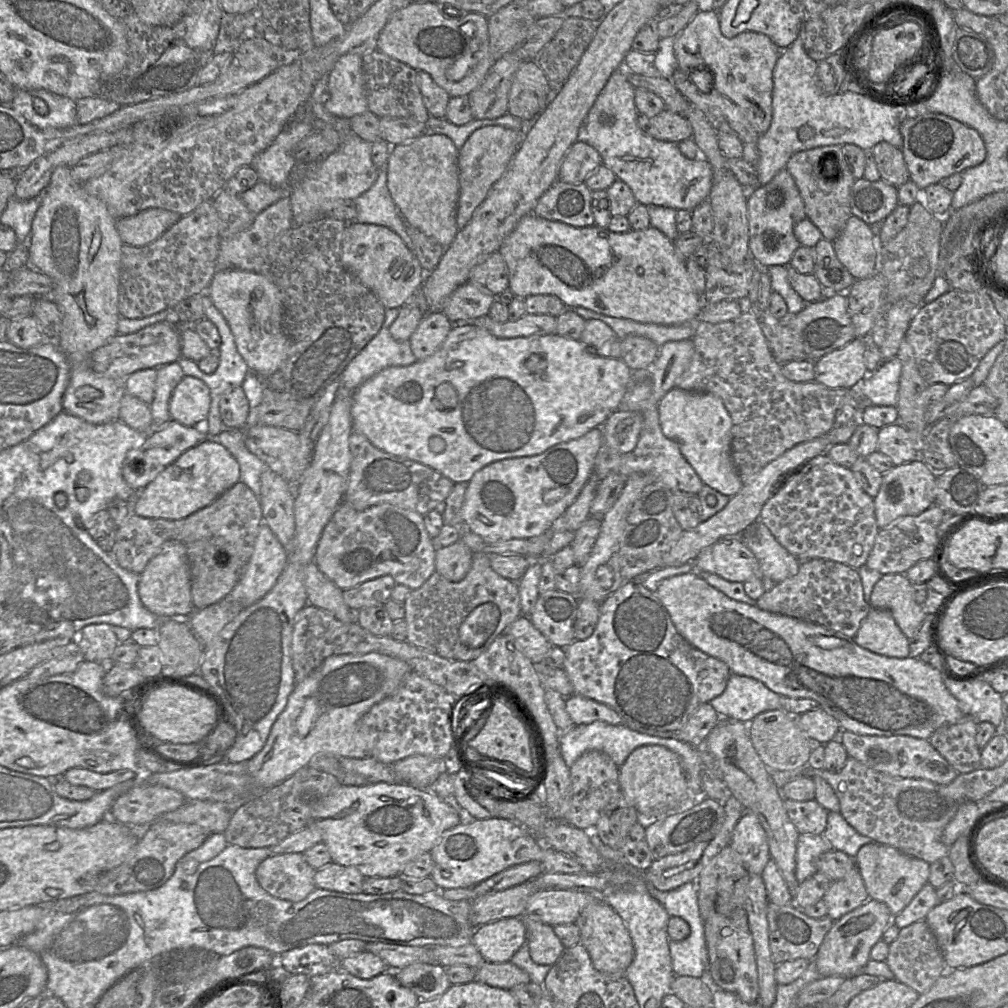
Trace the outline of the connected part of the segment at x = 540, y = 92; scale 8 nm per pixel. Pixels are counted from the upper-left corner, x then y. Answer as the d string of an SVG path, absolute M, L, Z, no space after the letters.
M523 61L512 80L508 113L524 122L533 122L548 105L551 88L537 61Z

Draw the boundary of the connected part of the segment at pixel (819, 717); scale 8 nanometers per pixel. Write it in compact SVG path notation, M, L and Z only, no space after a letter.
M822 707L794 716L798 726L812 742L826 744L838 737L839 722Z

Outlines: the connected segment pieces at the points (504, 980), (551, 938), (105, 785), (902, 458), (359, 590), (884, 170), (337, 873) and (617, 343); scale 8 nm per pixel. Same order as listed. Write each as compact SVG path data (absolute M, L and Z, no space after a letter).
M510 961L505 963L486 962L482 967L475 969L477 969L475 981L493 987L511 990L516 985L531 982L529 974Z
M525 916L523 921L527 928L527 942L532 960L540 965L554 965L565 950L554 927Z
M71 768L62 778L75 786L85 786L95 792L106 790L124 781L134 780L136 772L133 770L119 770L109 773L97 773L83 768Z
M898 422L878 430L877 451L887 455L895 466L918 458L918 446L909 431Z
M391 576L368 580L354 588L343 590L343 600L354 612L373 606L382 606L390 599L396 582Z
M883 141L873 147L872 153L882 180L895 187L910 180L902 149Z
M331 862L317 869L314 876L316 888L342 893L362 893L365 876L356 868Z
M586 320L579 340L587 347L598 350L602 356L621 358L621 339L613 329L600 320Z

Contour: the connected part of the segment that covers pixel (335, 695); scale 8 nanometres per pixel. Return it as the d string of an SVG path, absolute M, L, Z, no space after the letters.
M341 654L327 657L304 680L295 684L287 705L273 724L262 750L246 762L247 770L257 787L270 789L283 782L319 753L329 753L339 758L371 757L371 738L359 732L359 720L370 708L392 695L411 667L404 661L380 654Z

